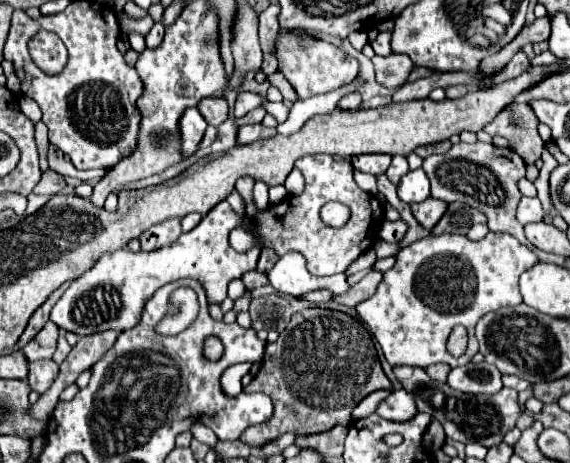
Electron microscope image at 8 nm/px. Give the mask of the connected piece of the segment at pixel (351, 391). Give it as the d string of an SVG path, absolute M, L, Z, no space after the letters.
M303 309L291 317L289 325L285 327L285 331L279 333L279 339L275 343L267 343L263 365L257 377L247 387L243 387L245 393L261 391L269 395L275 413L267 423L247 427L241 433L239 441L247 443L249 447L263 447L269 441L279 439L283 433L315 435L315 433L325 433L335 425L347 425L351 421L351 411L361 403L361 399L379 389L393 391L393 385L381 369L369 331L357 319L345 313L329 311L329 309Z

